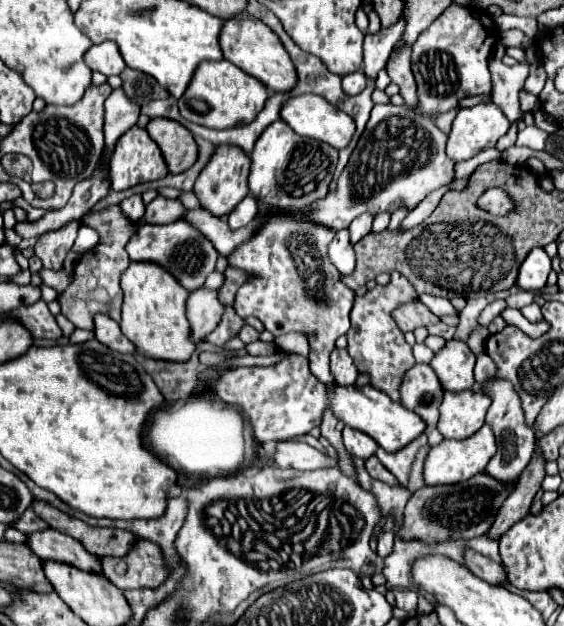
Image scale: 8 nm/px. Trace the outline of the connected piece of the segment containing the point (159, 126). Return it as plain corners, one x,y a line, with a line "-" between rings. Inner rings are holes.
151,119
145,129
159,145
171,173
183,173
197,161
199,147
195,143
195,137
179,121

